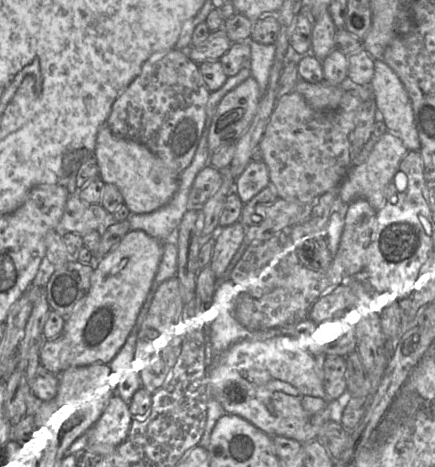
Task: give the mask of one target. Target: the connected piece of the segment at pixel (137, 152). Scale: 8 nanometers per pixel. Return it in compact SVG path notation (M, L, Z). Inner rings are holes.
M103 125L97 135L94 157L104 183L118 187L124 204L134 214L147 214L166 205L178 189L178 174L146 146L116 136L108 125Z

